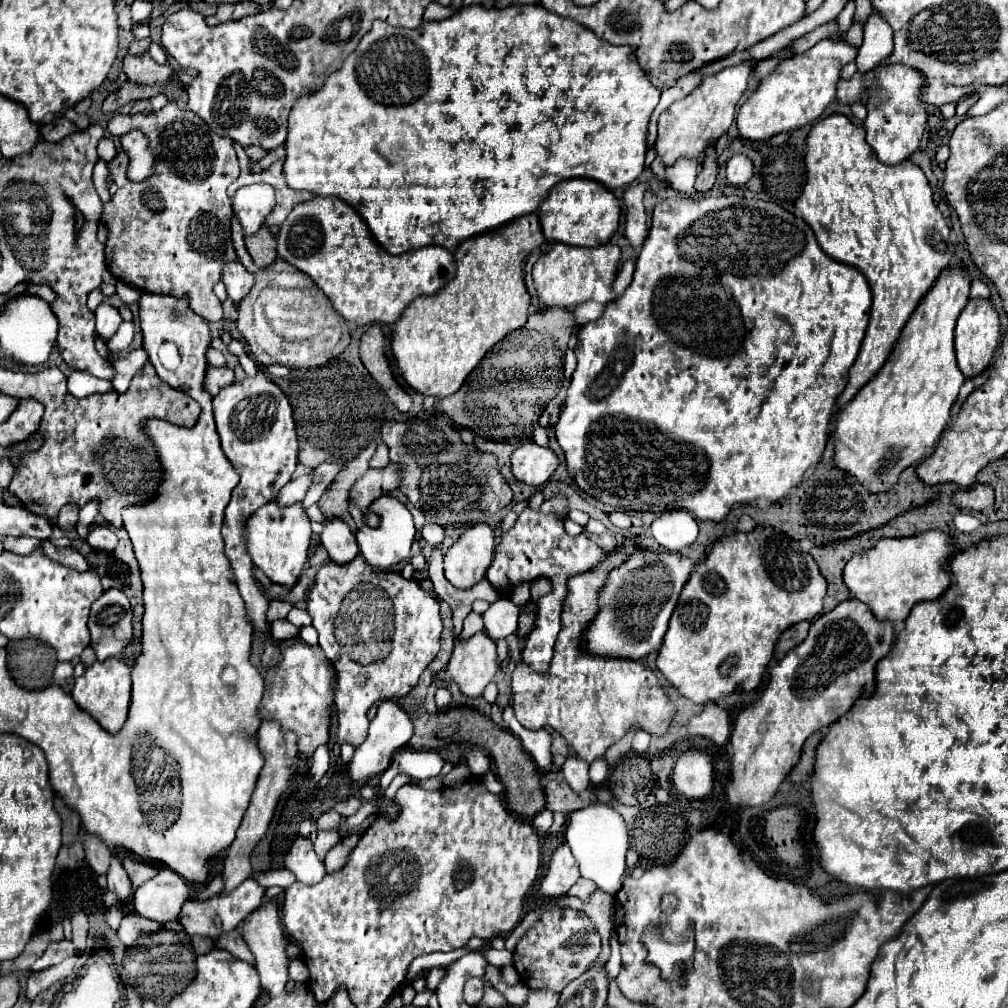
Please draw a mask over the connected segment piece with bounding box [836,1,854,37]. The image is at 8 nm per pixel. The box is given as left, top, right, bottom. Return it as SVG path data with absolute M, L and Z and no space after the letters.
M848 1L848 5L844 7L844 11L836 19L838 21L838 31L840 31L842 37L848 33L850 25L852 25L852 15L854 15L854 1Z

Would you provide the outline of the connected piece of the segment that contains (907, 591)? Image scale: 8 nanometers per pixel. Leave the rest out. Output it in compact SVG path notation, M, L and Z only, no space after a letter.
M924 531L914 537L906 537L906 539L880 539L870 551L862 555L854 555L846 563L844 583L848 585L848 589L852 591L856 599L866 603L874 611L876 619L904 621L916 603L936 601L954 583L954 575L948 569L954 553L956 553L956 541L944 531Z

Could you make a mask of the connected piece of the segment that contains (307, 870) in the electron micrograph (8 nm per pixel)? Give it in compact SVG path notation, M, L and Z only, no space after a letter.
M304 837L294 841L284 863L286 863L286 869L290 869L296 875L296 879L306 885L314 885L326 875L324 863L314 853L310 839L304 839Z

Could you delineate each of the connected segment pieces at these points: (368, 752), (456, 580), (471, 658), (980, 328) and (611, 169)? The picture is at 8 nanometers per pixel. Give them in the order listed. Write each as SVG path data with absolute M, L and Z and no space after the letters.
M386 701L386 703L380 703L378 707L378 715L370 721L370 729L368 729L368 737L364 739L362 745L356 747L354 751L354 757L352 761L346 765L346 775L352 783L364 783L380 773L384 773L394 757L394 753L398 749L402 749L408 739L412 737L412 723L410 723L410 717L398 707L394 705L392 701Z
M478 523L448 549L444 557L444 575L456 589L470 589L486 577L494 559L494 531Z
M480 631L468 641L456 639L452 657L440 673L440 681L456 681L464 695L480 697L498 669L496 643Z
M970 299L956 323L956 359L966 377L980 375L990 363L1000 343L1000 317L988 299Z
M470 5L450 19L422 23L418 29L392 27L384 21L374 21L372 29L360 39L356 51L348 55L338 71L326 79L324 87L300 97L288 119L286 137L286 161L284 179L290 189L310 191L322 197L338 197L348 203L370 227L376 243L386 247L392 255L400 255L410 249L426 245L440 245L454 251L464 239L492 231L512 219L538 211L548 191L564 179L592 179L606 189L618 189L630 185L644 171L646 157L646 129L654 107L658 105L660 89L640 69L630 47L616 47L604 43L590 29L574 23L574 19L562 19L546 11L540 5L510 5L504 9L484 9L482 5Z

